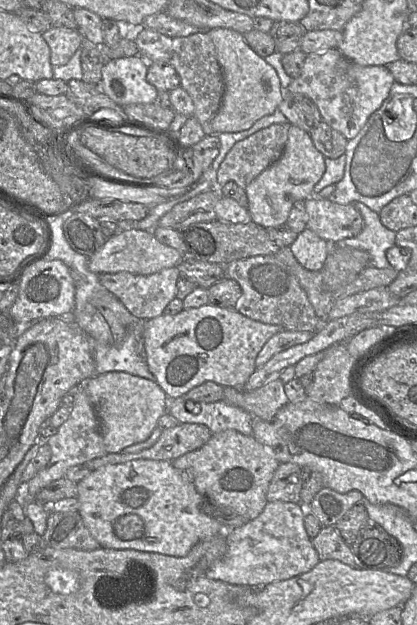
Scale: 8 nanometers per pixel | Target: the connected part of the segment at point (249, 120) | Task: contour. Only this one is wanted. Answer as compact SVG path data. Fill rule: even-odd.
M213 28L208 34L215 46L216 58L224 81L224 94L219 110L211 121L214 134L247 130L266 115L278 109L283 88L276 70L245 41L243 34L227 28Z

